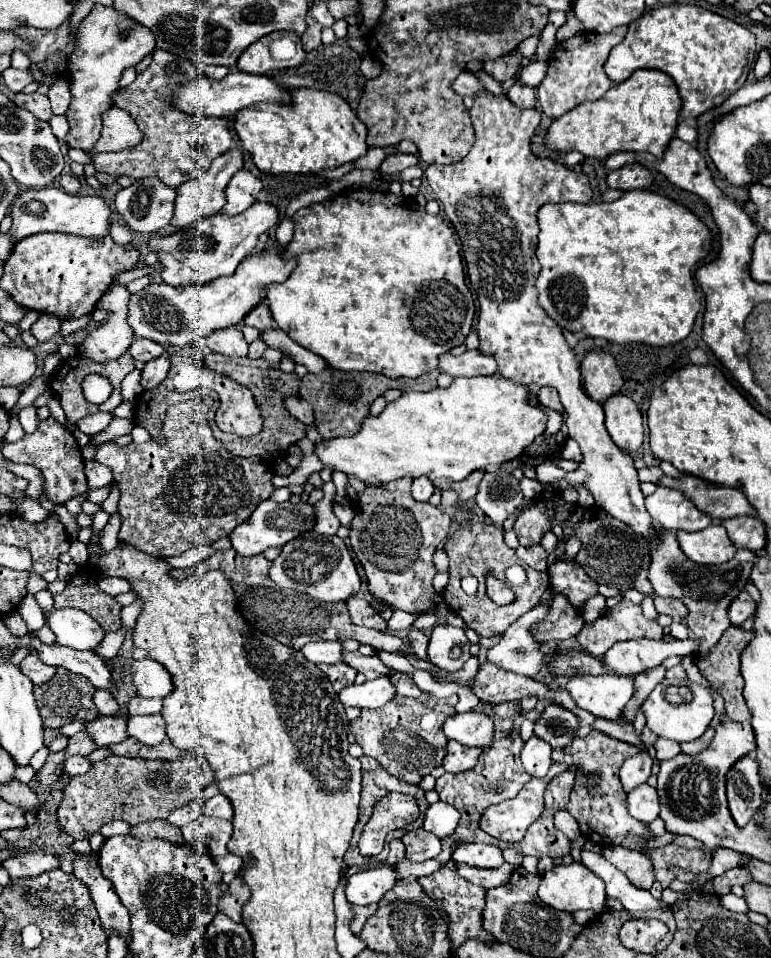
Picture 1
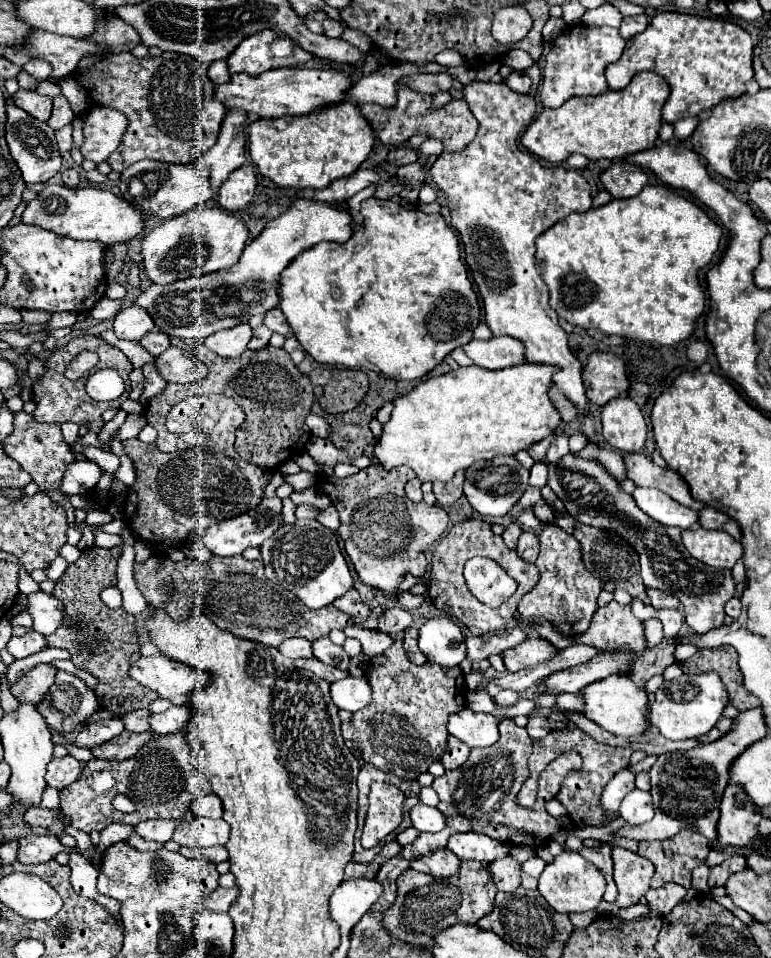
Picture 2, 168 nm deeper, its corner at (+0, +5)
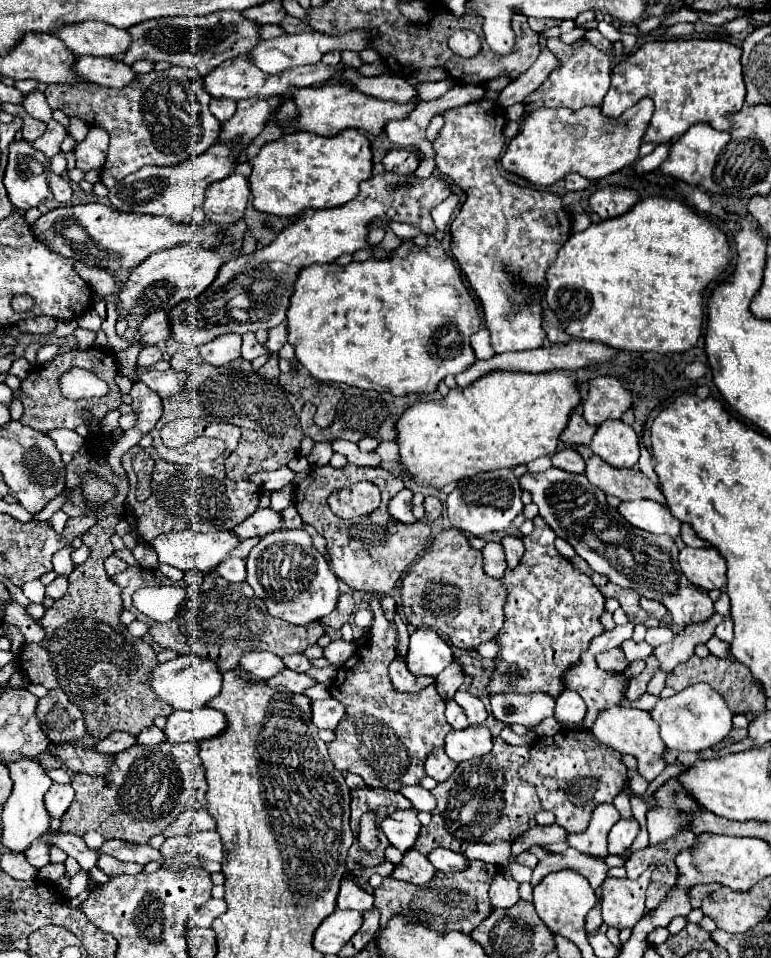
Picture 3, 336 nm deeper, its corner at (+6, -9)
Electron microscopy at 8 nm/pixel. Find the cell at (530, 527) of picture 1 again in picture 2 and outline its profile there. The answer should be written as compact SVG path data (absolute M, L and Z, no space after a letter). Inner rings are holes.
M512 522L512 524L508 524L508 528L506 528L506 532L502 534L502 538L504 538L504 542L506 542L508 548L516 548L516 542L518 542L518 536L520 536L520 534L522 534L520 524Z

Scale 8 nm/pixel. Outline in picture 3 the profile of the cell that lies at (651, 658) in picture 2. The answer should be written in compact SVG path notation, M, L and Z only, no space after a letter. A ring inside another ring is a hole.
M714 614L708 618L708 622L694 622L676 632L674 640L668 644L662 644L654 648L654 656L660 660L660 668L664 672L672 672L674 666L686 662L698 644L706 644L714 636L714 628L722 622L724 618L720 614Z

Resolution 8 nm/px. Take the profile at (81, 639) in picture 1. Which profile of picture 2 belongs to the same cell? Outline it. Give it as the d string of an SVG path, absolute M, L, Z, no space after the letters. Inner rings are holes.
M34 592L28 596L28 612L34 618L32 628L44 636L56 632L64 620L64 604L60 604L60 600L56 600L52 594L44 592Z

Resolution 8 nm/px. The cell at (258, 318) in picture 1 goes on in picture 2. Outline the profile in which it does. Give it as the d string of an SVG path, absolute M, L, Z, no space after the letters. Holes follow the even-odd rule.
M272 308L270 312L266 312L264 324L266 324L272 332L278 332L278 334L282 334L282 336L286 336L288 330L290 330L290 326L288 326L288 322L286 322L286 318L284 318L284 314L282 314L280 308Z

